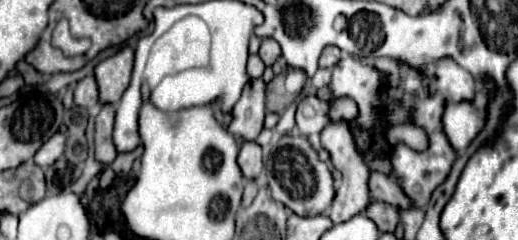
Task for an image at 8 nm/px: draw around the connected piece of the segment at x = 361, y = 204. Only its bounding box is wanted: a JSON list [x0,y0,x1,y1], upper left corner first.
[321,122,371,222]

